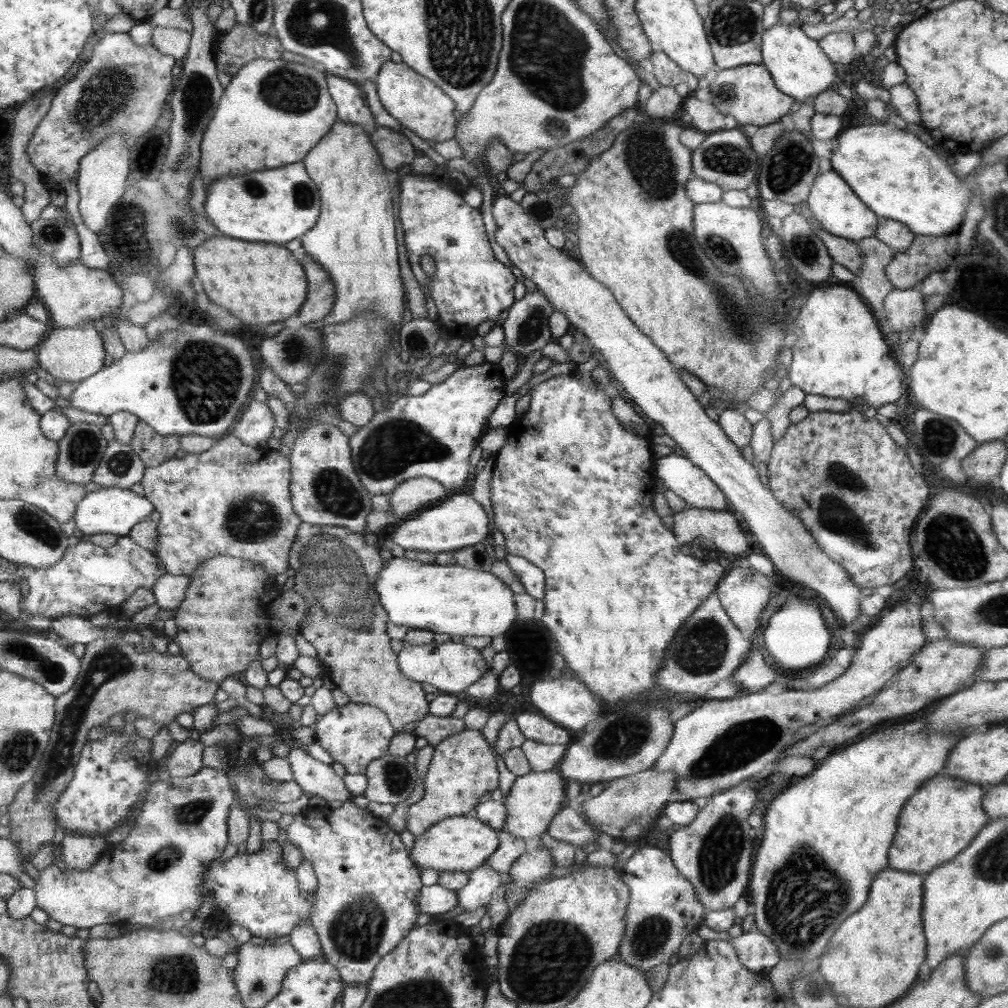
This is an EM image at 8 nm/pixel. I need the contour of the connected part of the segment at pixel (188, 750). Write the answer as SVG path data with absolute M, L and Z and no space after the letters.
M186 739L166 758L165 768L171 777L184 778L196 774L204 765L202 754L205 746L200 740Z

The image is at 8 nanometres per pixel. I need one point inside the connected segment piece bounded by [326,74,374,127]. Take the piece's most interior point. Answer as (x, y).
(350, 105)

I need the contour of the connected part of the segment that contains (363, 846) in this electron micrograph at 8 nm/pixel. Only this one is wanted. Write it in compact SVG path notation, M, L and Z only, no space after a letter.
M352 800L340 806L336 818L328 818L330 826L306 826L306 818L308 814L294 816L285 833L301 852L303 862L312 862L318 880L309 919L319 936L322 955L336 967L345 984L370 982L374 967L413 929L420 914L417 909L419 890L423 887L420 868L405 850L400 833L389 828L386 820L375 818Z

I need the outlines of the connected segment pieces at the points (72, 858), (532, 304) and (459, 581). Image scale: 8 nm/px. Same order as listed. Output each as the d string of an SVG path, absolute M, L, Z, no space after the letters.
M66 831L62 843L61 857L67 868L85 870L97 861L108 847L104 836L91 836L91 834L75 834Z
M539 290L527 291L522 299L515 300L508 309L508 317L500 325L506 335L504 344L508 345L507 350L511 350L520 358L544 348L552 340L549 318L554 311L551 302Z
M392 558L383 564L376 579L376 592L389 621L408 629L426 629L436 634L491 637L506 634L517 620L515 594L490 571L460 565L424 564L408 558Z

